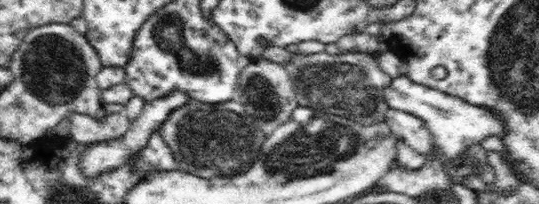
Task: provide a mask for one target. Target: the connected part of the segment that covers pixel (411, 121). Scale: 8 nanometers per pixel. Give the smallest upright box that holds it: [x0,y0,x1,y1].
[384,107,433,156]

